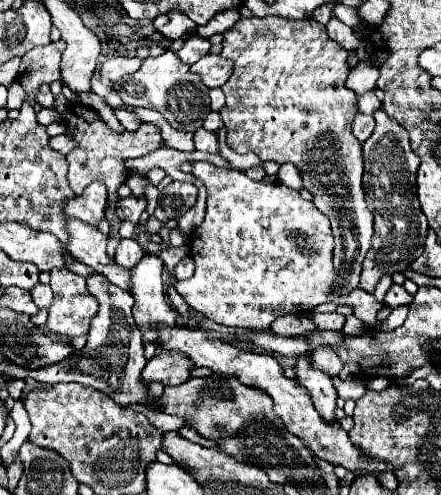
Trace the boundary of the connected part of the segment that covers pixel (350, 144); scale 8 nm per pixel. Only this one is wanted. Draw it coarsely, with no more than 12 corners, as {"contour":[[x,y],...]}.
{"contour":[[315,19],[223,33],[227,145],[293,163],[331,221],[337,291],[373,211],[347,49]]}

